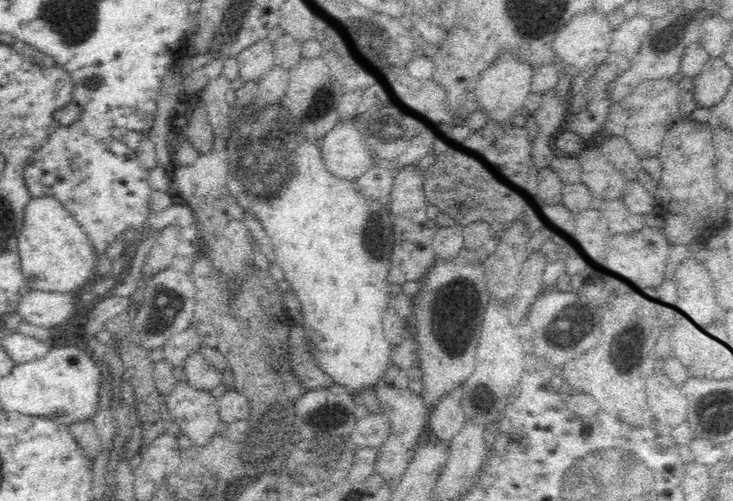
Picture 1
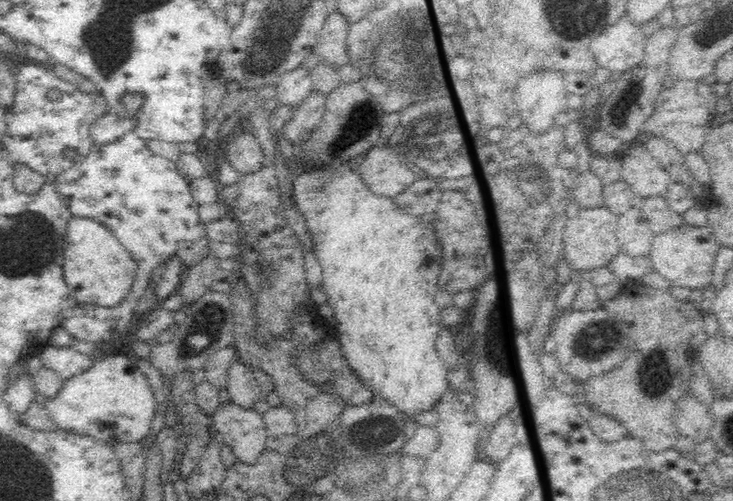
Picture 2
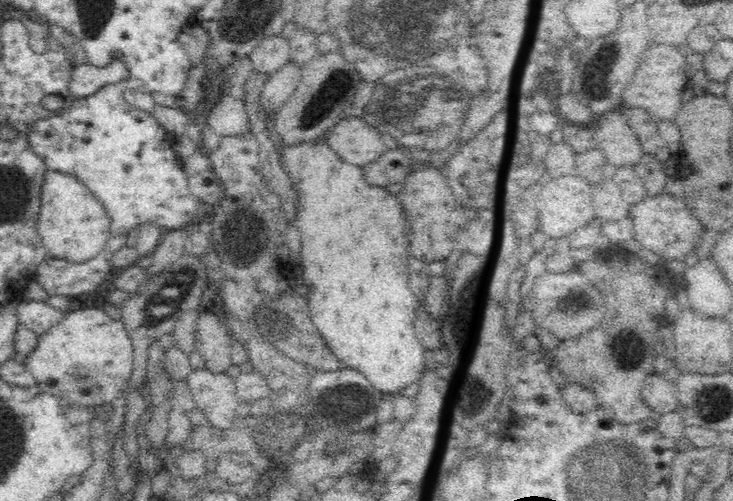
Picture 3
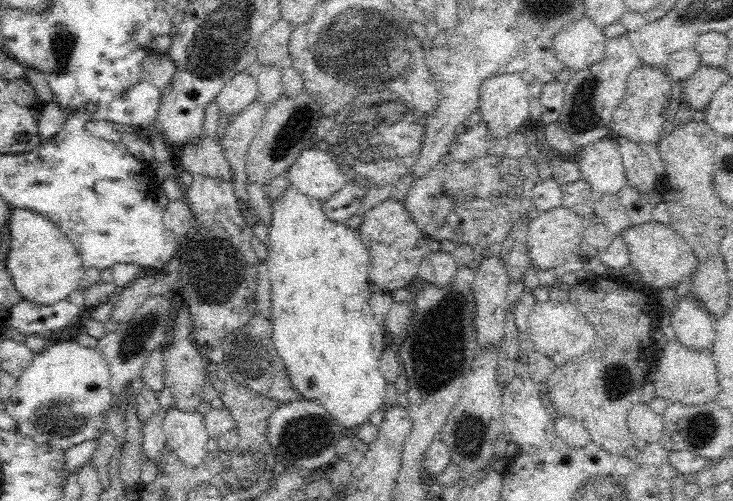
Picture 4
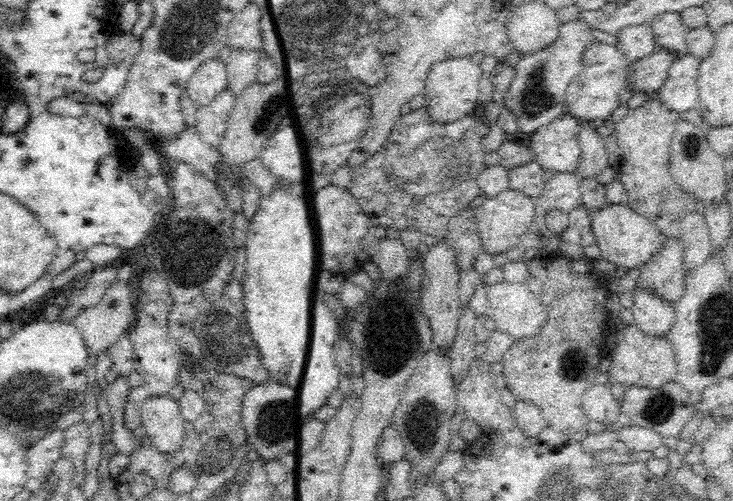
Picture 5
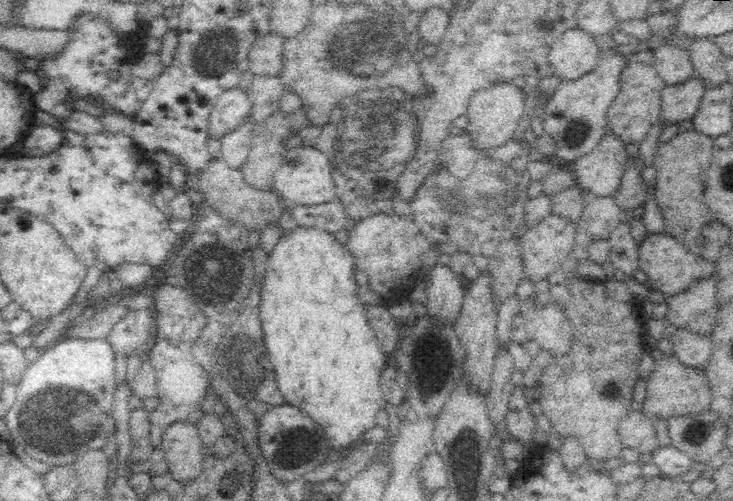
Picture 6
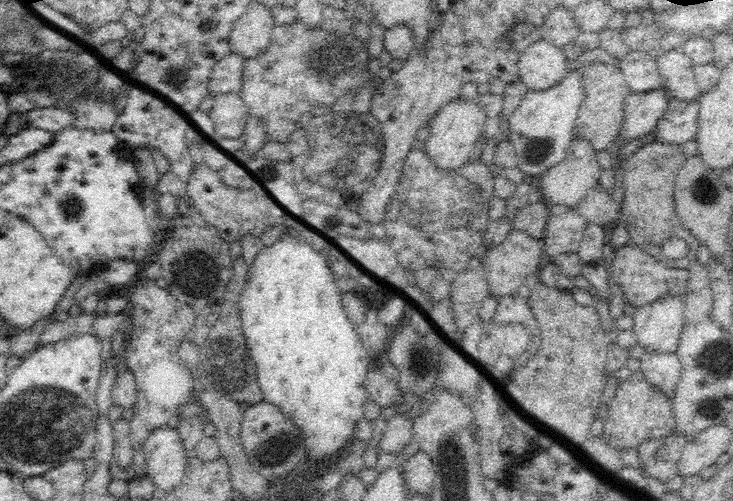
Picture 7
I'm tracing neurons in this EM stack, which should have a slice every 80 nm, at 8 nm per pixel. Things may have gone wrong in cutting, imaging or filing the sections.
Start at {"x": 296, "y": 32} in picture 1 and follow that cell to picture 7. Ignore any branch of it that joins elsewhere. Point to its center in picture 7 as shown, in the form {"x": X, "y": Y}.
{"x": 228, "y": 75}

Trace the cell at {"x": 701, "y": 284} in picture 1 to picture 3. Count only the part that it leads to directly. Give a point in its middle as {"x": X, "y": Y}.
{"x": 709, "y": 293}

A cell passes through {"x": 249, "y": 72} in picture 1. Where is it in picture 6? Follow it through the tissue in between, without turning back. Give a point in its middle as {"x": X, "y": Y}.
{"x": 235, "y": 107}

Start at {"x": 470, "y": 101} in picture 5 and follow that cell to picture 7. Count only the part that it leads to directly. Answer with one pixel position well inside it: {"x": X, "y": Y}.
{"x": 459, "y": 126}

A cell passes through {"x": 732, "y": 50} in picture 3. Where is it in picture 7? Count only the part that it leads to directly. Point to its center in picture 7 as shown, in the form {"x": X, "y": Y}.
{"x": 643, "y": 111}

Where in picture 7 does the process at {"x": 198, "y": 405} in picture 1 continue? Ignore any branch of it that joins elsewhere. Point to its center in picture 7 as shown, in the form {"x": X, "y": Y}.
{"x": 166, "y": 456}

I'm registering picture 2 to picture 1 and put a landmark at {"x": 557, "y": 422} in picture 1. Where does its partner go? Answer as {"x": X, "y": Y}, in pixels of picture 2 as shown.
{"x": 582, "y": 439}

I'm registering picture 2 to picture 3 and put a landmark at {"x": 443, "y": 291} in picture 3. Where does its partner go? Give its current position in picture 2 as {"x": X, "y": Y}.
{"x": 468, "y": 320}

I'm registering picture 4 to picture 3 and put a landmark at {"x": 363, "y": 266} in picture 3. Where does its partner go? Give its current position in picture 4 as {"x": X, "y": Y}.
{"x": 332, "y": 295}

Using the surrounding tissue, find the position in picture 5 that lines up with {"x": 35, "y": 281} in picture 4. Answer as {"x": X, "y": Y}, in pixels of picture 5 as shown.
{"x": 6, "y": 262}

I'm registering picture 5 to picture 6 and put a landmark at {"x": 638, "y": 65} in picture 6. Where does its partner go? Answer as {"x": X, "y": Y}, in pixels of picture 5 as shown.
{"x": 596, "y": 42}

